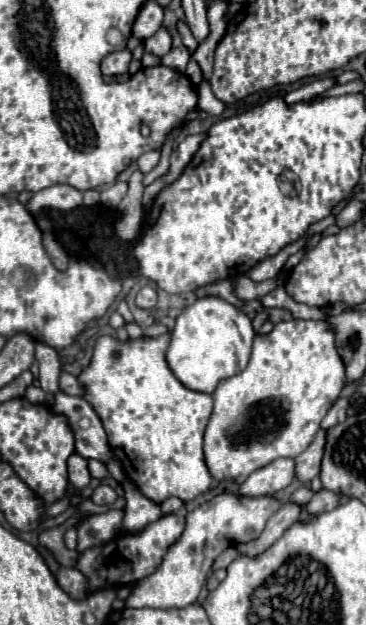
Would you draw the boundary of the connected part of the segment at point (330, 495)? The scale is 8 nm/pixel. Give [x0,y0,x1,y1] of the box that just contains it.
[306,490,340,514]

